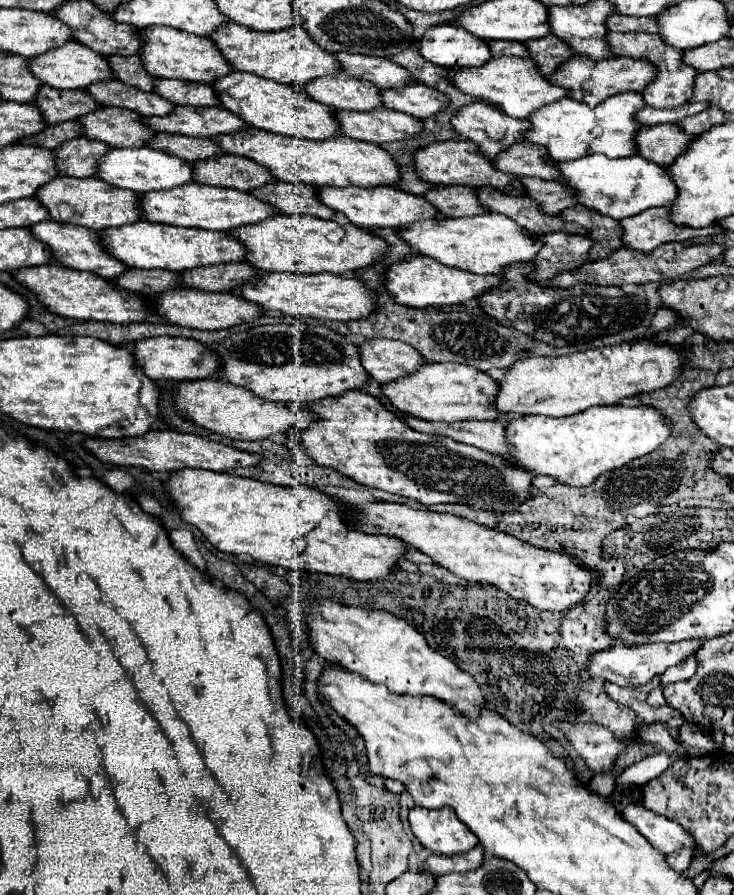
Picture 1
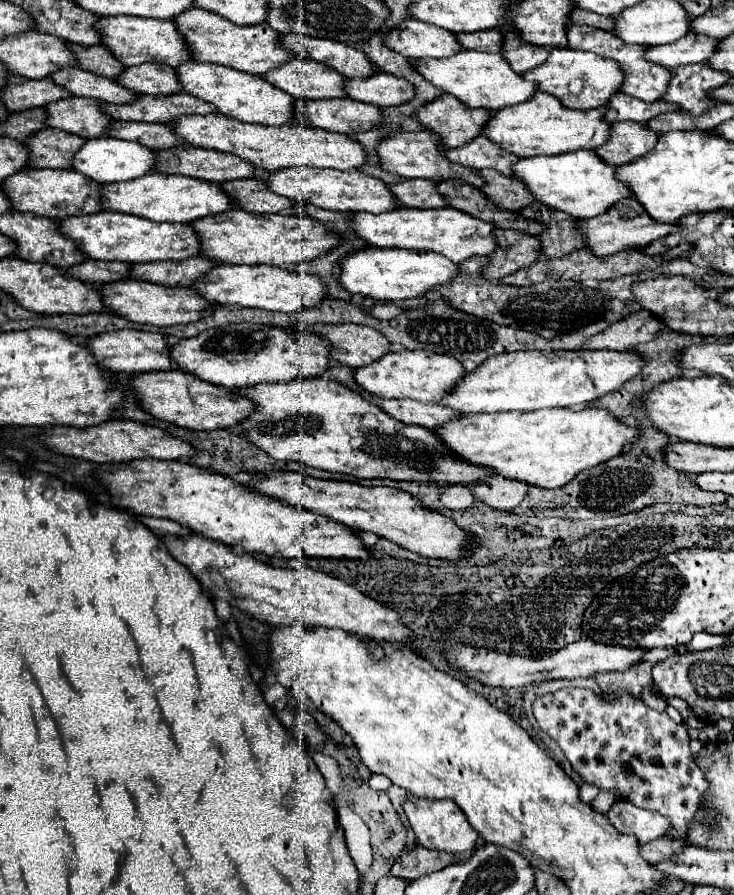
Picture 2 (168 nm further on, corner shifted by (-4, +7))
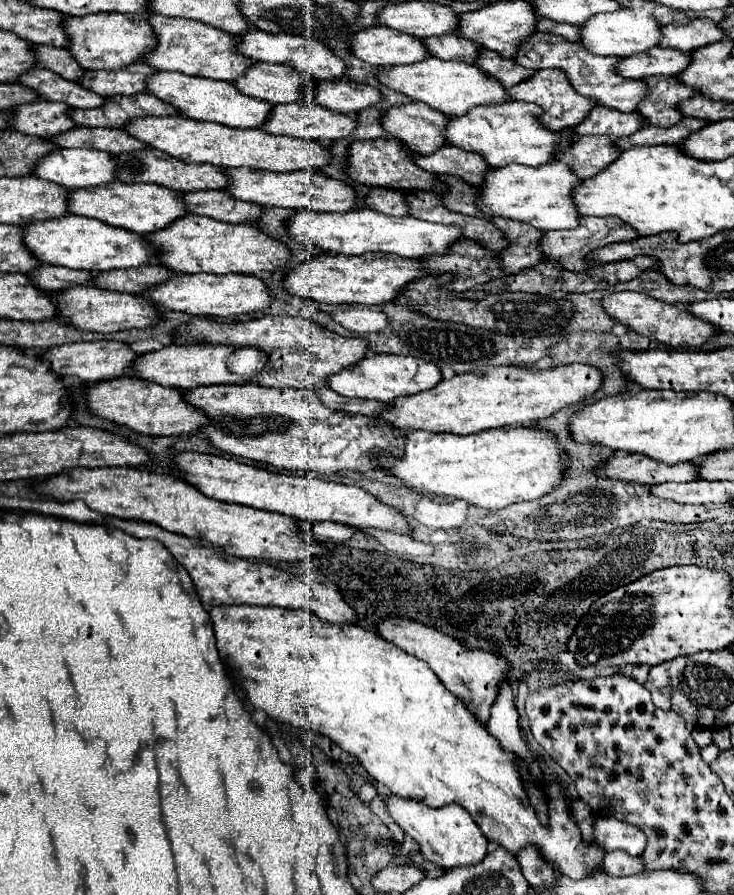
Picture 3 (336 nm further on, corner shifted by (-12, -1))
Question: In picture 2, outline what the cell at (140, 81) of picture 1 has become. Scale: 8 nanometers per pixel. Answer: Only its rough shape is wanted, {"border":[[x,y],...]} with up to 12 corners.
{"border":[[70,43],[78,65],[96,75],[116,79],[124,71],[104,45]]}

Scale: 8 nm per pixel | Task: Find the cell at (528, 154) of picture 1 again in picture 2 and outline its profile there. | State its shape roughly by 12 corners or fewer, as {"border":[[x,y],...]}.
{"border":[[484,135],[448,149],[446,157],[472,169],[512,175],[516,155]]}

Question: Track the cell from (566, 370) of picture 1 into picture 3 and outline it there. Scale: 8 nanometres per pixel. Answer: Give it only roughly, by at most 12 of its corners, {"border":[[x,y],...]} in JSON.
{"border":[[590,365],[488,367],[398,397],[398,429],[532,425],[602,387]]}

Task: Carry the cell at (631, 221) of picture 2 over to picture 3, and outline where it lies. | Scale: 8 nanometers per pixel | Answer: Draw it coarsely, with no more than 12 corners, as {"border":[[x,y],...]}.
{"border":[[582,217],[576,229],[544,233],[546,261],[566,271],[586,255],[638,233],[616,217]]}

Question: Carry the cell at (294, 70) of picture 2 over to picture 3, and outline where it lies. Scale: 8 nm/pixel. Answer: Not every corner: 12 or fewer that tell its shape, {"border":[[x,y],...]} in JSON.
{"border":[[254,61],[232,81],[248,97],[276,105],[300,101],[304,75]]}

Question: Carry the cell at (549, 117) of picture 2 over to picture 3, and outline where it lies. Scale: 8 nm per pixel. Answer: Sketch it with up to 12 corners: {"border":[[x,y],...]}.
{"border":[[476,105],[444,127],[448,145],[490,167],[544,165],[572,129],[550,133],[540,107]]}

